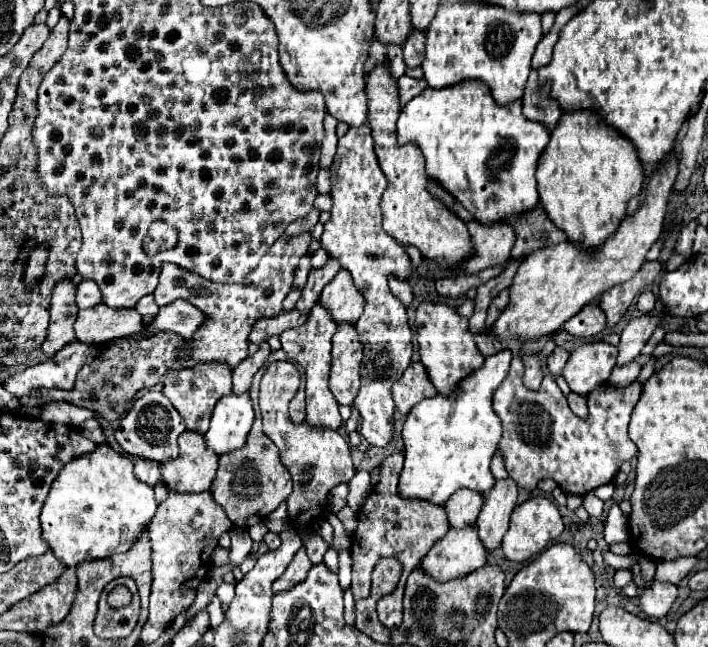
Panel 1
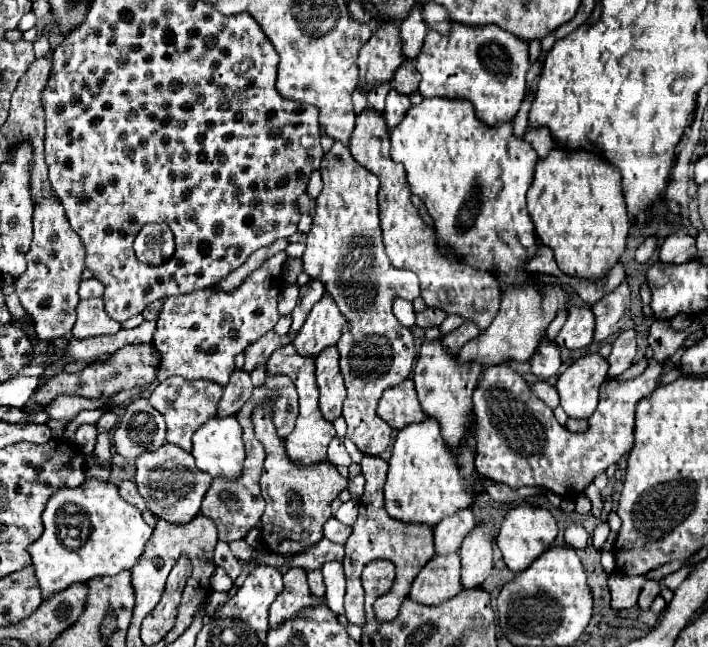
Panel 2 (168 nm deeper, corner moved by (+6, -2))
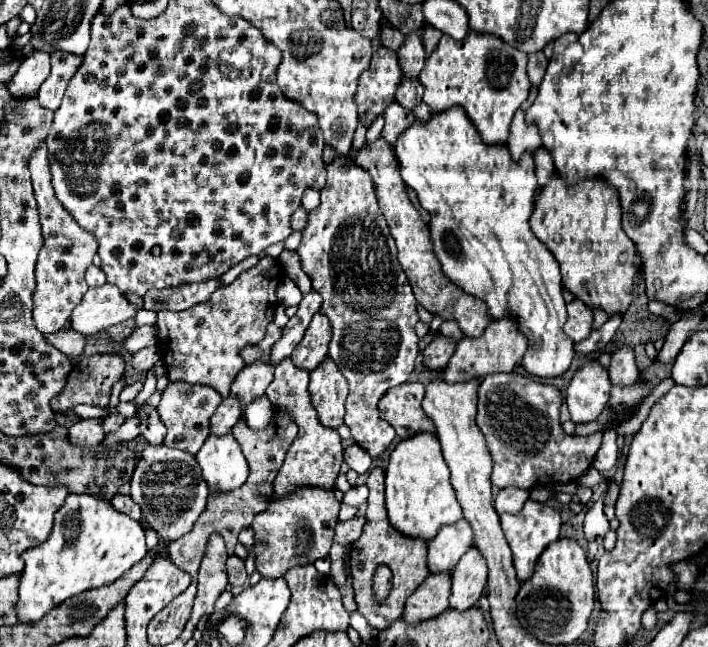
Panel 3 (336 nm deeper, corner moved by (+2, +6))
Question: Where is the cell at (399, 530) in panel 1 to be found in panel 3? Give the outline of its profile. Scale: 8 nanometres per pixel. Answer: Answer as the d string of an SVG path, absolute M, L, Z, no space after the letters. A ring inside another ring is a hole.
M374 468L368 476L366 486L370 488L368 496L368 510L366 510L366 524L362 530L362 536L352 542L350 548L350 570L354 578L354 592L358 602L358 612L370 622L376 630L390 628L392 622L396 622L402 616L406 598L426 580L428 566L426 566L426 542L414 540L414 538L402 538L398 530L394 530L388 522L386 506L384 506L384 472L382 468ZM376 566L388 566L392 570L392 588L390 596L382 602L382 606L376 606L374 594L372 594L372 578L376 572Z

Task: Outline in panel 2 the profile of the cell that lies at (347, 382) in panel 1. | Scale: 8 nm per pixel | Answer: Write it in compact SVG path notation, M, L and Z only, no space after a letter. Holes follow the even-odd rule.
M330 346L316 356L316 380L320 390L320 410L326 420L334 420L342 412L342 402L346 398L346 386L338 366L338 350Z

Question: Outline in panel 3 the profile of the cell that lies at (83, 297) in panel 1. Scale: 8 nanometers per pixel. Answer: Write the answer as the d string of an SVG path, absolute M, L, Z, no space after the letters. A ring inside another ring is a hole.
M90 266L86 270L86 282L88 282L88 286L104 286L106 274L102 274L102 270L98 266Z

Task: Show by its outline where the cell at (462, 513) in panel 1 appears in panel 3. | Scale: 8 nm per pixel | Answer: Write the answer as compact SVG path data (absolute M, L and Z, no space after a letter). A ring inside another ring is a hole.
M464 520L452 524L452 526L444 526L438 532L438 536L432 542L428 542L430 574L452 572L452 568L458 564L458 560L472 546L472 540L474 540L472 528Z

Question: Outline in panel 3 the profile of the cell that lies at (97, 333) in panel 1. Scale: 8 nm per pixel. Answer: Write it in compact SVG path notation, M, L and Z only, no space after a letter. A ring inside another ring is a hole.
M106 284L100 288L88 288L70 316L70 326L86 336L94 336L114 324L134 318L136 312L136 306L130 304L116 286Z

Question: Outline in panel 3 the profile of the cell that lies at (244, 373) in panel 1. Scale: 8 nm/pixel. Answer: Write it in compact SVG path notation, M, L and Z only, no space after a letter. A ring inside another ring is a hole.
M228 396L222 400L222 404L218 406L216 414L210 418L210 434L226 434L232 430L234 422L238 422L240 418L240 406L238 406L238 398Z

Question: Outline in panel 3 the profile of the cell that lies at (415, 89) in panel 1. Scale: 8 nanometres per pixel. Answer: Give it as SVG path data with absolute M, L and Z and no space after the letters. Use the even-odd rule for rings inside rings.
M392 102L386 112L384 112L384 130L382 130L382 138L394 146L394 142L398 140L398 134L402 134L410 124L414 124L414 114L412 110L406 110L402 106L398 106L398 102Z

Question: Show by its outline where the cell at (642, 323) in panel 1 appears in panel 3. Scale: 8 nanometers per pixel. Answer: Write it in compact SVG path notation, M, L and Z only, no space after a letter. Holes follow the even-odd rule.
M624 346L612 354L612 364L608 368L610 382L614 386L630 386L638 380L638 368L634 362L634 350Z

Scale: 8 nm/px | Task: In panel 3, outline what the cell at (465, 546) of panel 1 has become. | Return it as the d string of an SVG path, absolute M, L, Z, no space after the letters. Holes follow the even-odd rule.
M430 574L420 584L420 588L406 600L402 618L408 624L436 618L448 608L448 596L450 596L450 574Z

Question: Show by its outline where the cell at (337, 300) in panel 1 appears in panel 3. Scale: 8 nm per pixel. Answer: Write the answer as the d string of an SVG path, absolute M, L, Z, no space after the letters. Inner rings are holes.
M314 314L304 338L296 346L292 354L294 366L300 366L302 370L310 372L314 370L328 352L328 342L330 342L330 322L324 314Z

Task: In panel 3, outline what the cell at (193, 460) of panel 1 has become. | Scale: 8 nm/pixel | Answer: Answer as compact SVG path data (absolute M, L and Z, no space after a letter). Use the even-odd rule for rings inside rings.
M146 446L130 480L130 496L140 506L146 524L158 532L160 540L174 542L188 534L206 508L208 488L192 454L166 446Z

